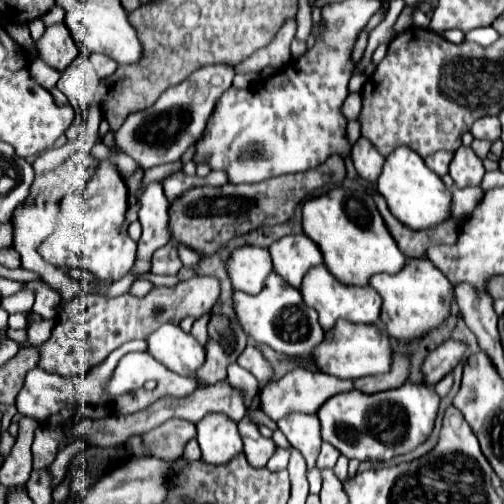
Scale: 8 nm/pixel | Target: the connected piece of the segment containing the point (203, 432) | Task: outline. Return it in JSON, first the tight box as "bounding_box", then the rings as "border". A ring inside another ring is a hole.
{"bounding_box":[197,414,243,464],"border":[[[209,414],[197,422],[197,442],[209,464],[225,464],[243,450],[237,424],[223,414]]]}

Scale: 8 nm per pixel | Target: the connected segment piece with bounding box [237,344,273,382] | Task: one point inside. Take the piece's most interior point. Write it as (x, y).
(252, 359)

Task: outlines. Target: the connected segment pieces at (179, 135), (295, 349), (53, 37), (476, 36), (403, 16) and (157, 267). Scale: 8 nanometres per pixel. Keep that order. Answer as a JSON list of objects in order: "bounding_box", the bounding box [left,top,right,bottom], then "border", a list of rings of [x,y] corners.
[{"bounding_box":[115,64,235,170],"border":[[[211,64],[199,68],[181,84],[169,88],[147,110],[131,114],[125,124],[115,132],[117,146],[129,154],[143,170],[159,164],[169,164],[181,158],[181,154],[199,138],[217,98],[231,88],[235,68],[231,64]]]},{"bounding_box":[233,272,325,356],"border":[[[273,272],[273,276],[267,278],[267,284],[263,284],[263,290],[255,296],[245,292],[233,292],[233,308],[239,324],[247,332],[249,338],[253,338],[257,344],[265,344],[273,348],[275,352],[287,354],[287,356],[307,356],[313,352],[313,348],[323,340],[325,332],[317,322],[317,314],[309,312],[301,292],[293,286],[289,286],[279,274]]]},{"bounding_box":[37,24,79,72],"border":[[[55,24],[49,26],[37,42],[37,54],[47,66],[63,72],[77,58],[79,52],[65,24]]]},{"bounding_box":[465,26,499,46],"border":[[[491,26],[471,30],[471,32],[467,32],[467,36],[465,36],[465,40],[471,40],[471,42],[481,44],[481,46],[490,46],[497,38],[499,38],[499,34],[497,34]]]},{"bounding_box":[393,6,414,34],"border":[[[411,6],[404,7],[401,14],[399,15],[399,18],[397,19],[397,22],[395,23],[395,26],[393,27],[394,32],[396,34],[399,34],[405,31],[407,28],[411,27],[413,10],[414,7]]]},{"bounding_box":[153,244,181,274],"border":[[[167,244],[165,248],[159,248],[153,254],[153,274],[177,274],[181,270],[181,260],[177,256],[175,244]]]}]

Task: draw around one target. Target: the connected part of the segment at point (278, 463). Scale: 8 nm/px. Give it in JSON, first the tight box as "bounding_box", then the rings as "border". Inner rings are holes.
{"bounding_box":[267,448,289,472],"border":[[[277,448],[277,452],[273,454],[273,458],[267,462],[267,468],[271,472],[279,472],[279,470],[285,470],[289,464],[289,452],[283,450],[283,448]]]}

